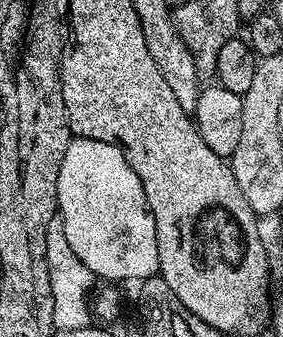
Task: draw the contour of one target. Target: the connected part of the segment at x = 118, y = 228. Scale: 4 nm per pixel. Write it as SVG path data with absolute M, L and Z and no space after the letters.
M70 137L67 152L63 152L63 164L59 164L57 212L60 234L94 279L106 278L105 282L109 284L136 283L158 273L159 248L155 236L155 216L147 204L139 176L135 176L131 164L127 164L125 154L116 142Z

